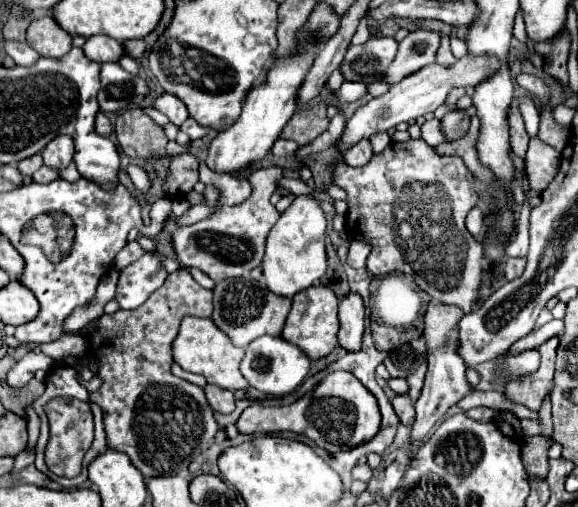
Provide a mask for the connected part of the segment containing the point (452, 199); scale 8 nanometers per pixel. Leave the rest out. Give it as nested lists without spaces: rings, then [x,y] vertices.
[[[411,139],[407,143],[391,143],[383,153],[379,155],[373,155],[373,159],[363,165],[363,167],[347,167],[343,161],[339,161],[335,165],[335,185],[339,185],[341,189],[347,191],[349,199],[347,199],[347,205],[349,205],[349,211],[347,211],[347,235],[353,237],[353,239],[361,239],[361,241],[367,241],[373,249],[371,249],[371,257],[367,261],[367,269],[377,275],[377,277],[383,277],[383,273],[405,273],[405,275],[411,275],[415,279],[415,283],[427,291],[435,301],[443,301],[443,303],[453,303],[457,307],[461,307],[465,313],[471,313],[473,307],[477,305],[477,287],[479,287],[479,281],[481,281],[481,269],[483,269],[483,245],[479,245],[473,235],[465,229],[465,217],[467,213],[477,205],[479,201],[479,195],[475,191],[475,179],[471,175],[471,171],[467,169],[465,161],[459,157],[459,155],[439,155],[431,145],[427,145],[423,139]]]

